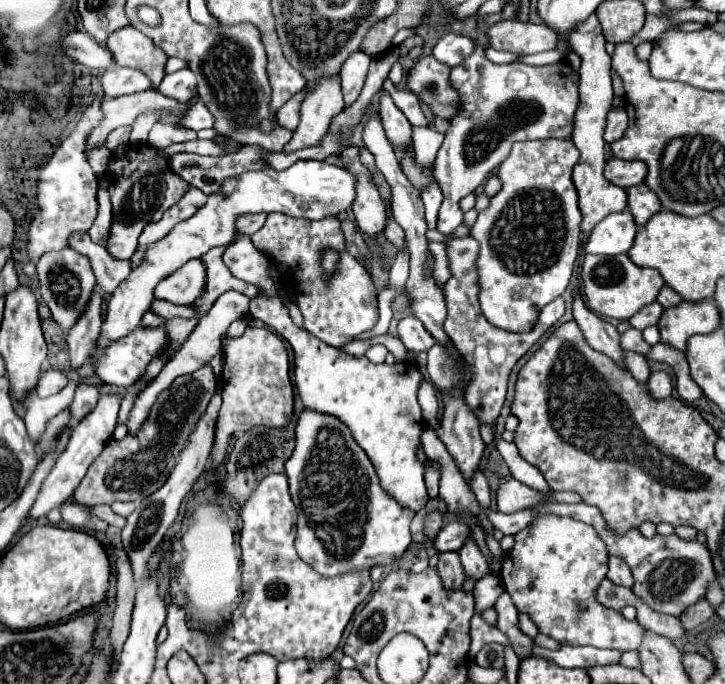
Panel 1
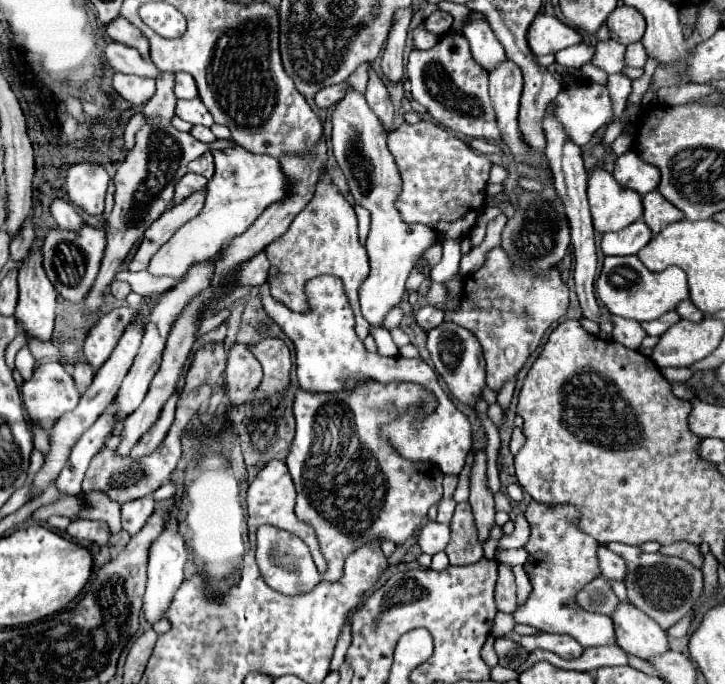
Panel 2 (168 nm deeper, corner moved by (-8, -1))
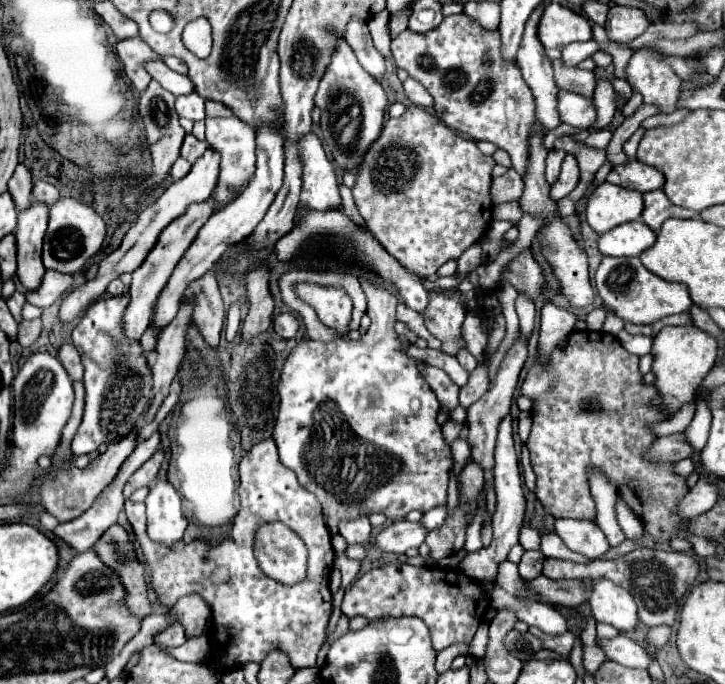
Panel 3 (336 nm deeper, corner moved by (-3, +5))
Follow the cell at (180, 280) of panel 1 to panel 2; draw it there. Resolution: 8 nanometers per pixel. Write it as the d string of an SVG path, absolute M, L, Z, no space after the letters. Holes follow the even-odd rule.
M127 269L119 271L113 281L121 280L127 281L131 285L131 289L143 297L149 297L149 295L163 295L165 291L169 291L171 287L175 287L179 283L179 279L175 277L163 277L163 279L155 279L155 275L147 273L147 271L141 271L141 273L131 273Z

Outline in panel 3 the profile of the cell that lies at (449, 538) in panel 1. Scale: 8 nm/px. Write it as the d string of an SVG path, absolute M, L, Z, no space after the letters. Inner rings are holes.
M394 521L380 531L376 537L376 547L380 547L384 553L402 555L410 547L420 547L426 541L428 533L430 531L422 523Z

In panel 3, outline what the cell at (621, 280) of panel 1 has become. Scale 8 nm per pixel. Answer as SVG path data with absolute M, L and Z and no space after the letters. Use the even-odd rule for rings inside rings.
M604 257L596 271L596 287L604 305L612 307L620 319L630 323L654 323L666 315L688 311L692 305L686 285L664 281L650 273L640 263L640 257ZM636 283L640 283L638 289L630 291L630 285Z

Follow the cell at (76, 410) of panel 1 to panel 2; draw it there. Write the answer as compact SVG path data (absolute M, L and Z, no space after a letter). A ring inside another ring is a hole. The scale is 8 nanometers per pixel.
M75 363L73 367L73 379L77 385L77 391L83 395L83 391L87 391L87 387L93 383L93 375L95 371L87 365L87 363Z

